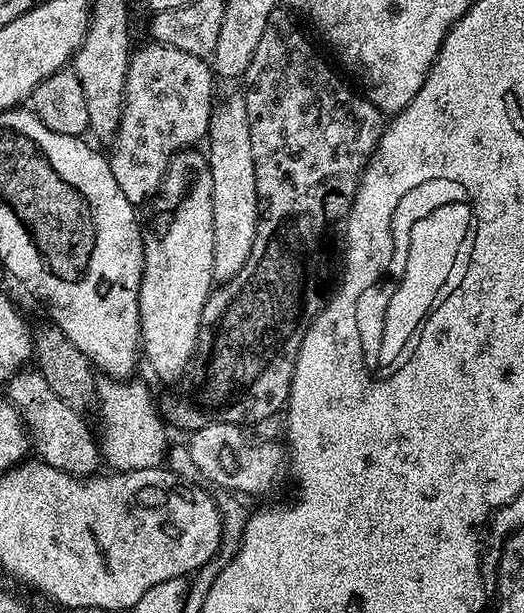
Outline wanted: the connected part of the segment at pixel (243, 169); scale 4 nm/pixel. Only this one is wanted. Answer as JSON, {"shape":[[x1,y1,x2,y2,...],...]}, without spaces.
{"shape":[[241,92,234,93,227,101,219,100,210,114,210,131,208,142,208,160,212,175,212,221,214,223,214,243,212,245,212,271,215,282,230,281,244,263,248,263,248,255,252,255,252,243,256,239,260,202,256,191,256,163,252,159,252,135,248,127,248,111,246,99]]}

